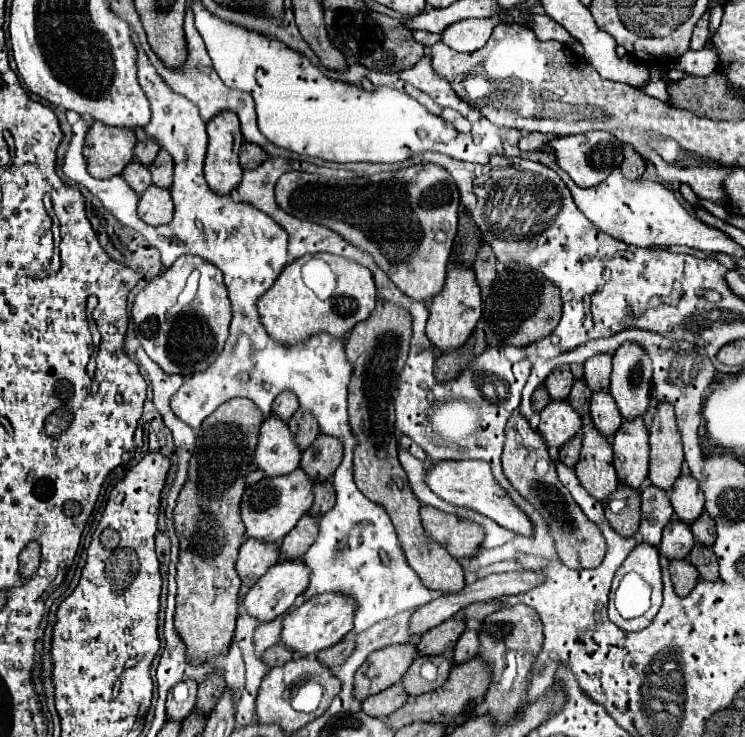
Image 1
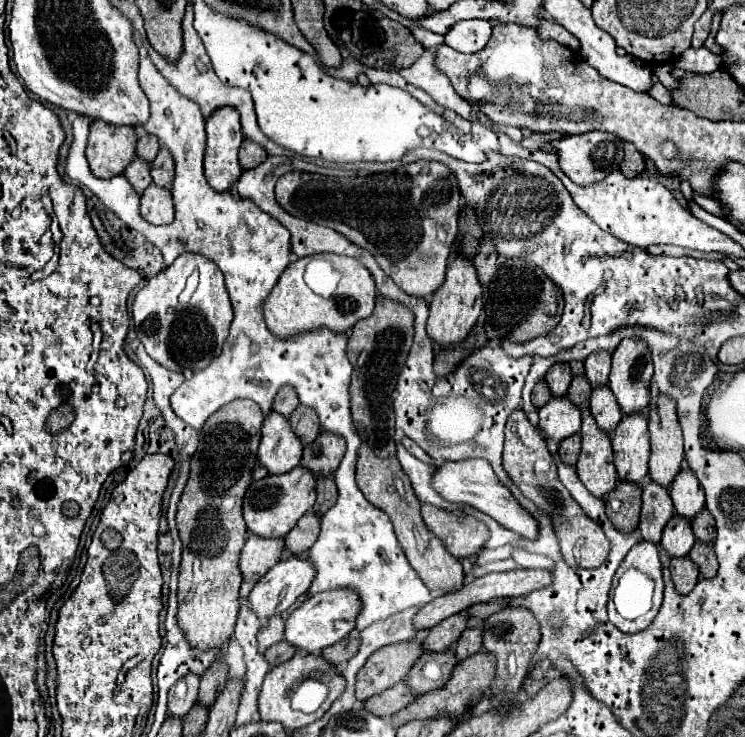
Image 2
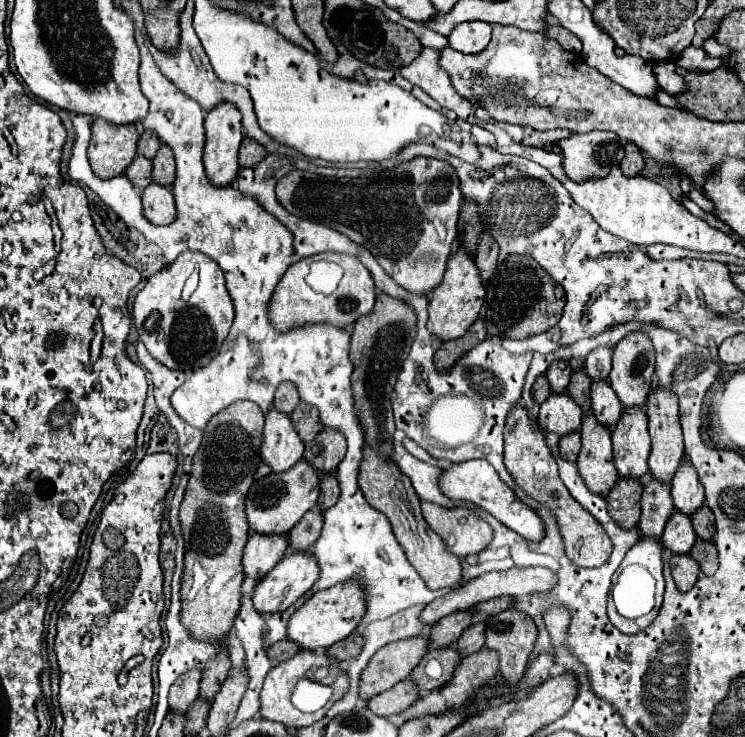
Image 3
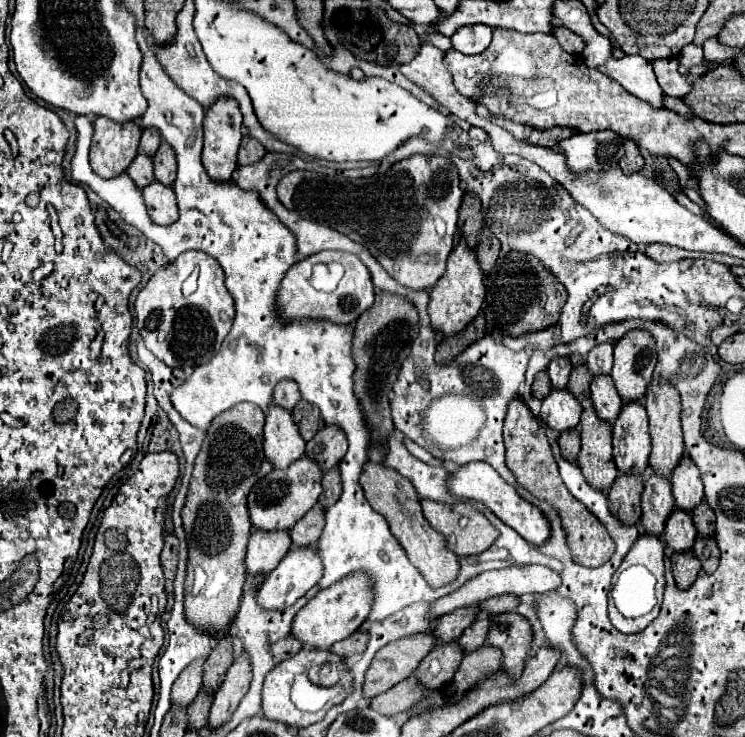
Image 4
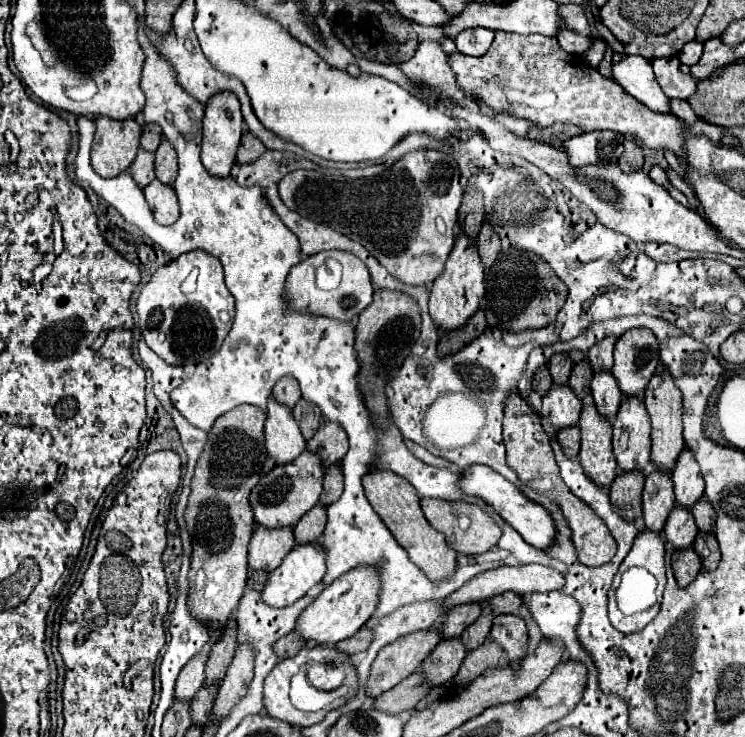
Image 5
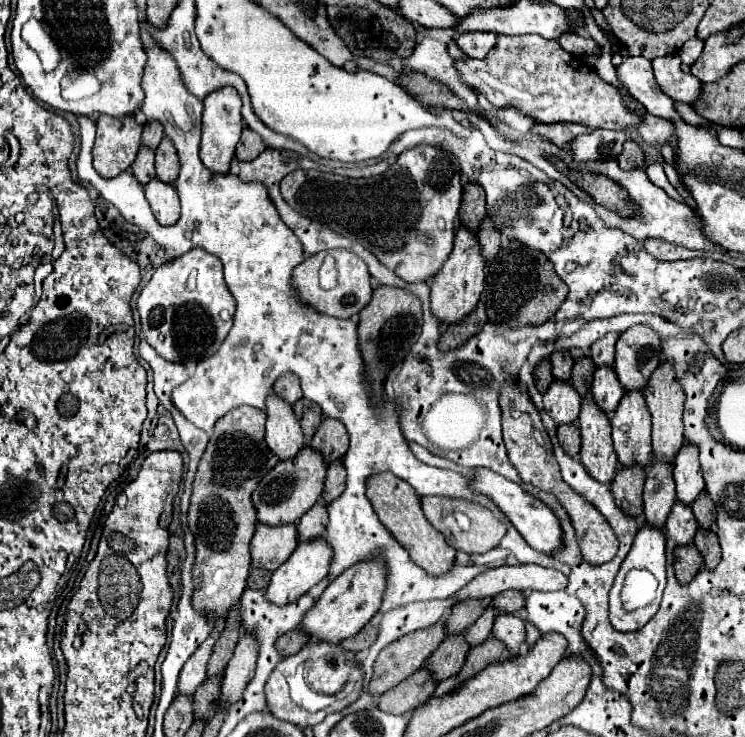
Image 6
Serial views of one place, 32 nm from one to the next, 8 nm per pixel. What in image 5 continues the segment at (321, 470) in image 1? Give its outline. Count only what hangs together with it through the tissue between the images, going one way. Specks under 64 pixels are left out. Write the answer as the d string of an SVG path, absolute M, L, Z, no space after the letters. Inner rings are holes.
M324 422L312 436L312 440L308 440L306 448L322 458L324 468L330 468L332 464L340 462L342 456L346 456L348 436L340 424Z

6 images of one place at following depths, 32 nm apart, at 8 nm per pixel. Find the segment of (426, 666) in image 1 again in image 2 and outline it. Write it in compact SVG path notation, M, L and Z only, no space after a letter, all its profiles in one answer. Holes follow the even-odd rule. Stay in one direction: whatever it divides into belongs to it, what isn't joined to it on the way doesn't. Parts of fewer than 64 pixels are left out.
M452 650L446 652L426 652L414 668L408 672L408 686L420 696L430 690L444 686L452 674L452 668L458 664Z

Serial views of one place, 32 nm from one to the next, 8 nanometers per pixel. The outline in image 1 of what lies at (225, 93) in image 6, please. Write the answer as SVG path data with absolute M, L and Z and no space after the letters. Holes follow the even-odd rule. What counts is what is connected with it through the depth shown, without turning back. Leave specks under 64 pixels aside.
M230 110L218 112L208 124L208 148L204 158L204 176L208 186L216 194L230 194L242 180L242 168L238 164L238 150L242 144L242 132L238 116Z

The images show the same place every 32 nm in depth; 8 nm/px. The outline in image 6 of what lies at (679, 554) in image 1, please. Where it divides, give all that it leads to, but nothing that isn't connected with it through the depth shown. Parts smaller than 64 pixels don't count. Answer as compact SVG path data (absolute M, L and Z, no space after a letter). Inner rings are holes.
M674 502L664 528L666 528L666 536L672 538L678 546L682 546L682 544L690 544L694 540L698 522L696 522L692 508L688 504Z

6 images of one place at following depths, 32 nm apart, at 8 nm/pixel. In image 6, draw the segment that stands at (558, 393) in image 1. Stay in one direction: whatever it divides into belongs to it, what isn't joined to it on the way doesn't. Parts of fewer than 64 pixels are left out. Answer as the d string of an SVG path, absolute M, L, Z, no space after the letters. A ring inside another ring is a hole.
M554 352L550 356L550 360L552 360L552 374L558 380L570 380L570 372L572 372L572 366L574 366L570 352Z

